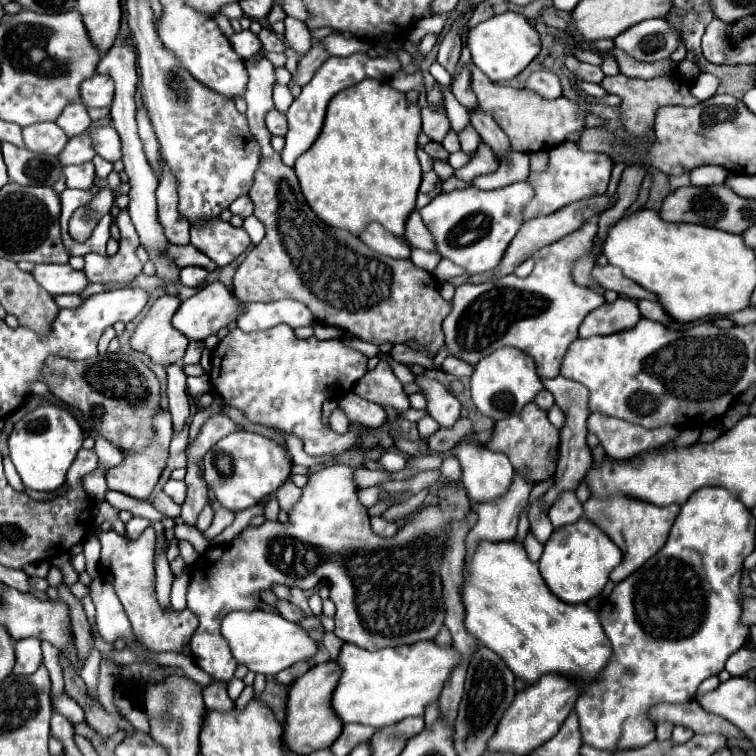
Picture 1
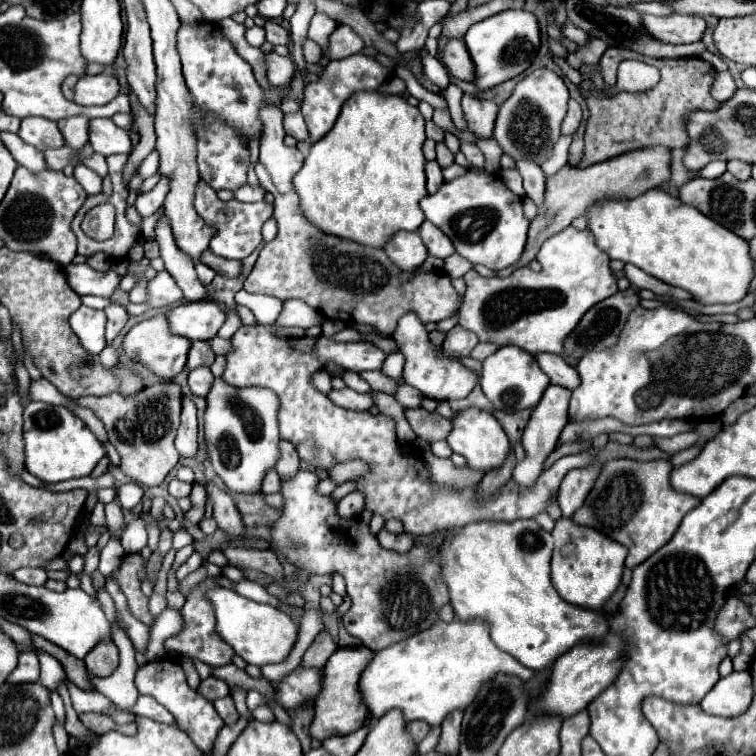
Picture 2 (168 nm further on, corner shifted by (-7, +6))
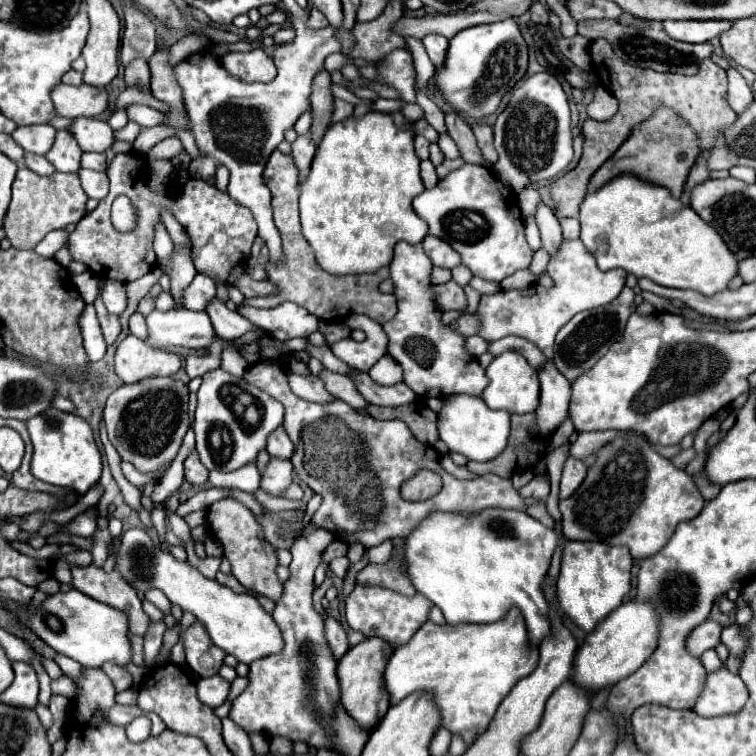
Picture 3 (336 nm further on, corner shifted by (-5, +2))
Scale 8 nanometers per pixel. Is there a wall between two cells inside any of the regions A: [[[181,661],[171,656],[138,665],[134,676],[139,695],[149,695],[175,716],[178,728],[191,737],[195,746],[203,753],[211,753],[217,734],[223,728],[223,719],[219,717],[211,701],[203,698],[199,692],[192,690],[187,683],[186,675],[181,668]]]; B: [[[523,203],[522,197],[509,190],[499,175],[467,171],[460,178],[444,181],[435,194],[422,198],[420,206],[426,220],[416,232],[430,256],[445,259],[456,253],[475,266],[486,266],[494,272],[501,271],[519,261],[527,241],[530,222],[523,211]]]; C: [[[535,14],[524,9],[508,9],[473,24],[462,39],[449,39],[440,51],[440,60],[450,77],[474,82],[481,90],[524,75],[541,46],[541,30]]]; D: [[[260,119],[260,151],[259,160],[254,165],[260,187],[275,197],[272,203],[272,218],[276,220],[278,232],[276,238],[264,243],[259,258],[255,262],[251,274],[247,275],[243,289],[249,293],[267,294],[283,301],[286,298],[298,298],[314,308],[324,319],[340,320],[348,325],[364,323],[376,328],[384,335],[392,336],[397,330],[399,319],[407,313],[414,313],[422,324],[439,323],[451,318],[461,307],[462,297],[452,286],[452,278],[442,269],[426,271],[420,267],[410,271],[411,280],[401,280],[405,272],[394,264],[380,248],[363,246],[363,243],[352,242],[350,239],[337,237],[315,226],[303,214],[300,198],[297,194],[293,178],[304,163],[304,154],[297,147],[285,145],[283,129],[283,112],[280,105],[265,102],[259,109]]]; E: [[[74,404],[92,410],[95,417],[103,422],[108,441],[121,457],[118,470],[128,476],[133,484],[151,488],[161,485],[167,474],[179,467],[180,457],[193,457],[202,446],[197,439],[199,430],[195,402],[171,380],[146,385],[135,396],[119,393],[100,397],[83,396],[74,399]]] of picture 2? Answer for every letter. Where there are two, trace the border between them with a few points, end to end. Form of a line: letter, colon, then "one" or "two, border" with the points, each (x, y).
A: one
B: two, border (426, 220), (429, 220), (450, 241), (455, 252)
C: two, border (462, 39), (474, 64), (476, 71), (474, 81)
D: one
E: two, border (183, 394), (181, 396), (179, 422), (173, 440), (174, 447), (180, 456)

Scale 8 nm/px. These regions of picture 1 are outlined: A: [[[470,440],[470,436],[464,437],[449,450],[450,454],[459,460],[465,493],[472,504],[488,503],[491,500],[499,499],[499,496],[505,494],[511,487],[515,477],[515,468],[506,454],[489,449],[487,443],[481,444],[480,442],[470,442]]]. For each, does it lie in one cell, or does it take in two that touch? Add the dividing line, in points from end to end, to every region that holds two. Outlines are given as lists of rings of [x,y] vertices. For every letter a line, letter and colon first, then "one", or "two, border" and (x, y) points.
A: one

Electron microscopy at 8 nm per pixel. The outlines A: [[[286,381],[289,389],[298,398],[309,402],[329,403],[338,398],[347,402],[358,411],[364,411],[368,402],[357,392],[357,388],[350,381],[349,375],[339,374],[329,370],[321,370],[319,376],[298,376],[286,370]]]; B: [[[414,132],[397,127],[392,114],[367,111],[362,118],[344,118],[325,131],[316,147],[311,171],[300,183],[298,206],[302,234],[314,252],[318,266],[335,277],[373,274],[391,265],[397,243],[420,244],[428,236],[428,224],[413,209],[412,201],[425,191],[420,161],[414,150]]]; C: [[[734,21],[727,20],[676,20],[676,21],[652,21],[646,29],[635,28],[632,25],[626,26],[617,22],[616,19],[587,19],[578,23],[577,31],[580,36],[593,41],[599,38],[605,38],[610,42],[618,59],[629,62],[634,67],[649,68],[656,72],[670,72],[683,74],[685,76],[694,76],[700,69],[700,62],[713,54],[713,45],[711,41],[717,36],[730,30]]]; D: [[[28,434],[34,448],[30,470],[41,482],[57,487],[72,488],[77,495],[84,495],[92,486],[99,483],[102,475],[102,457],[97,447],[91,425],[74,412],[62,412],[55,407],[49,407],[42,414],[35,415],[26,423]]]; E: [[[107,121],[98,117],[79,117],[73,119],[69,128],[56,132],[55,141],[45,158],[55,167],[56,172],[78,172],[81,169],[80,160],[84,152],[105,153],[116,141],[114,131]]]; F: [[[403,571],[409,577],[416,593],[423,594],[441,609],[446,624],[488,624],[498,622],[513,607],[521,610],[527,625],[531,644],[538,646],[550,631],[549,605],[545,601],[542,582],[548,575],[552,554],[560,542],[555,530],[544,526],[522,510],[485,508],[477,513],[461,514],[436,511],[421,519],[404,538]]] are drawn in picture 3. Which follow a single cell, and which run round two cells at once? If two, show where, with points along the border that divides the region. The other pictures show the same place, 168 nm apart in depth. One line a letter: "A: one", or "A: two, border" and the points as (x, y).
A: two, border (318, 376), (321, 383), (334, 398)
B: one
C: two, border (663, 23), (664, 31), (671, 37), (693, 43), (710, 42)
D: one
E: two, border (67, 129), (75, 141), (83, 152)
F: one

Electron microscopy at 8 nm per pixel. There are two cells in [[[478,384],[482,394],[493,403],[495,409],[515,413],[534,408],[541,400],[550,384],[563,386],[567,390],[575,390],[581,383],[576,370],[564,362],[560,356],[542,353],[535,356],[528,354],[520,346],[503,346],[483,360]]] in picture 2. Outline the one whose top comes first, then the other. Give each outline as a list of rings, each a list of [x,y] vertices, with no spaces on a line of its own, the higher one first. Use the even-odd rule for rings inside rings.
[[[503,346],[483,360],[478,384],[482,394],[493,403],[495,409],[515,413],[534,408],[550,386],[550,378],[541,370],[536,358],[520,346]]]
[[[542,353],[534,357],[539,363],[541,370],[550,378],[551,384],[563,386],[563,388],[571,391],[577,389],[580,385],[581,378],[576,368],[569,366],[560,356]]]

